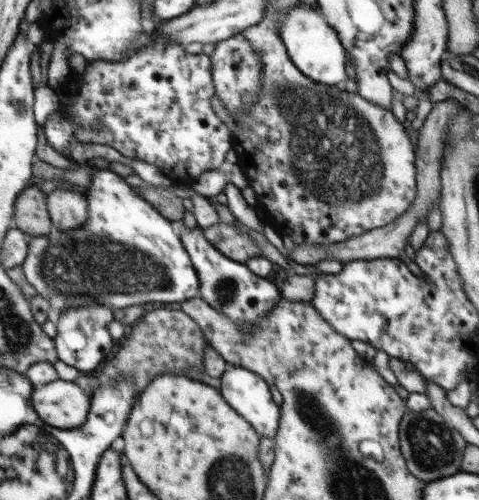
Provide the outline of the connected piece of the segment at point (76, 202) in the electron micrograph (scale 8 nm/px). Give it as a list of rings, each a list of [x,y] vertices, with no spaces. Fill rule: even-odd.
[[[56,188],[47,194],[46,202],[53,227],[69,231],[86,222],[88,205],[83,190]]]

